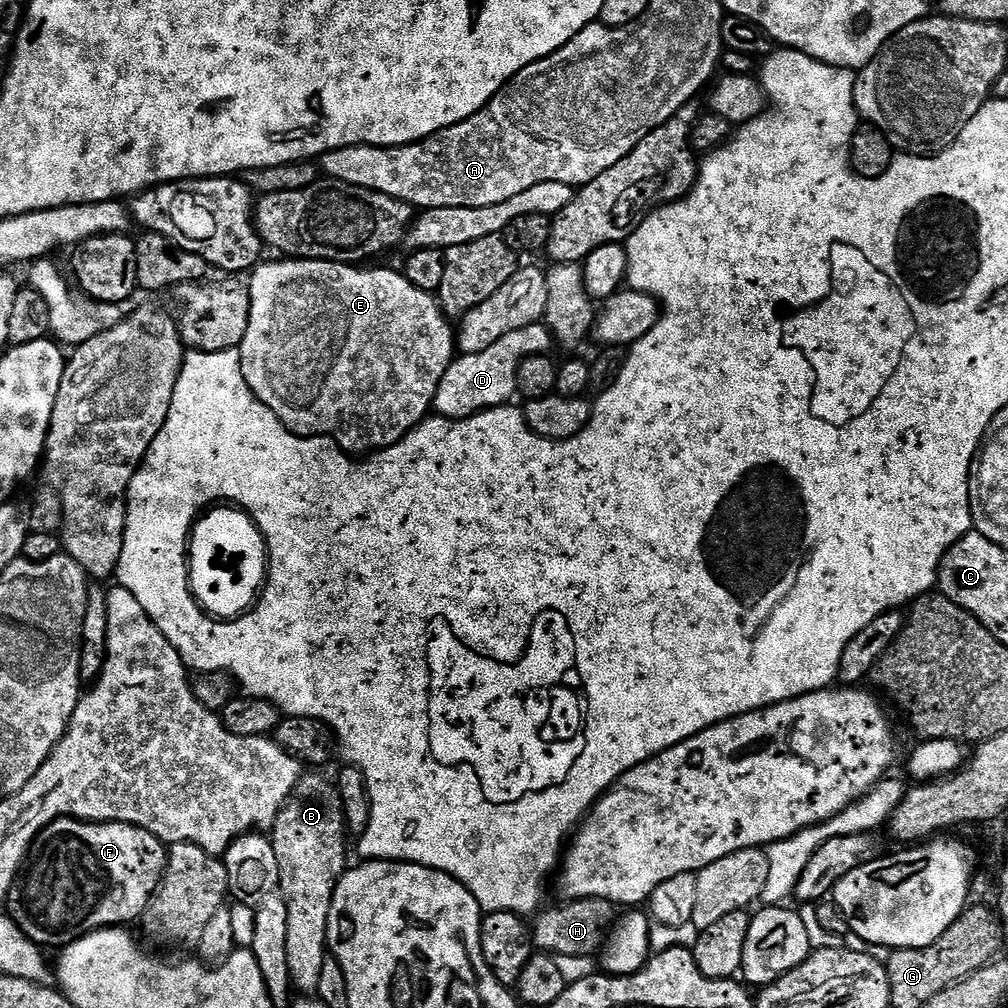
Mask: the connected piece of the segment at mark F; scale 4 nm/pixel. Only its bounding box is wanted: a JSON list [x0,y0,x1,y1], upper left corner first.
[6,818,168,946]

